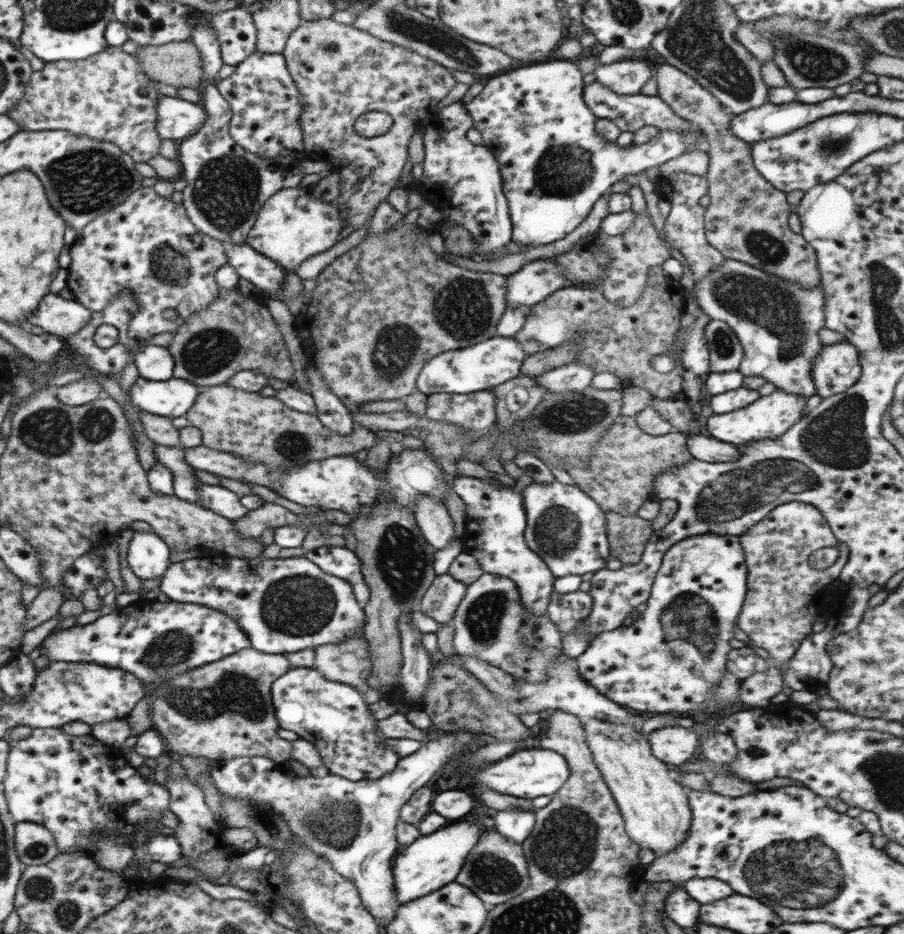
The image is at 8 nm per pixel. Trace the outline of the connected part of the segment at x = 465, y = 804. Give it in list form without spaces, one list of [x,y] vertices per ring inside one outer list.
[[[449,789],[440,792],[431,804],[432,810],[450,822],[463,820],[468,814],[475,812],[472,803],[476,795],[468,790]]]

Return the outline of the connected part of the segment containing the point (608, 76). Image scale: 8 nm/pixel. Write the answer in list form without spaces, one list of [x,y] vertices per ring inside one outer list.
[[[621,59],[598,66],[593,72],[595,80],[616,94],[640,94],[640,88],[654,76],[648,60]]]

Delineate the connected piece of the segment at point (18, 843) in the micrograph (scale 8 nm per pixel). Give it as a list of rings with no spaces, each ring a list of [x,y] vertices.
[[[35,822],[15,824],[15,849],[25,866],[39,866],[59,854],[51,832]]]

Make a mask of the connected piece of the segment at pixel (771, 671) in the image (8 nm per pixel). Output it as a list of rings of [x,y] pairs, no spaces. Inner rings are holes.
[[[792,501],[776,506],[758,524],[740,533],[738,537],[744,549],[748,571],[746,600],[744,600],[740,618],[738,618],[738,627],[749,636],[756,647],[768,651],[771,658],[767,661],[768,670],[755,672],[752,676],[748,676],[748,678],[739,683],[739,703],[743,707],[757,708],[768,705],[773,696],[782,692],[783,675],[780,669],[776,667],[780,667],[794,657],[801,642],[808,634],[813,633],[813,625],[810,622],[806,622],[808,611],[802,607],[802,602],[798,602],[798,600],[804,600],[805,594],[808,596],[808,605],[811,604],[813,609],[817,610],[816,600],[821,595],[828,594],[832,590],[833,583],[839,581],[840,573],[849,557],[847,550],[841,549],[839,557],[832,566],[818,570],[809,565],[808,557],[811,556],[812,552],[826,547],[837,546],[838,541],[821,512],[814,505],[805,502]]]

